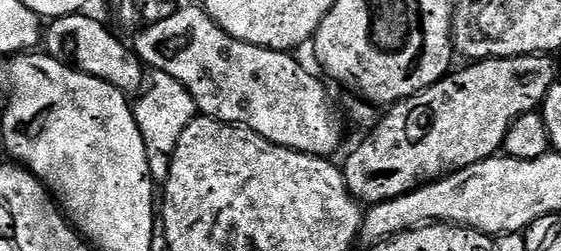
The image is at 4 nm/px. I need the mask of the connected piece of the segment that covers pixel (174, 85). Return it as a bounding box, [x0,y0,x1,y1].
[133,70,197,184]

